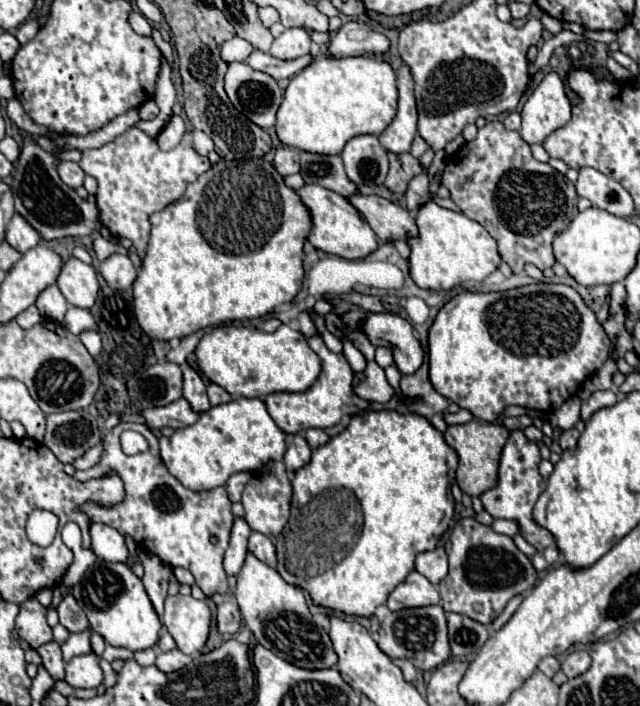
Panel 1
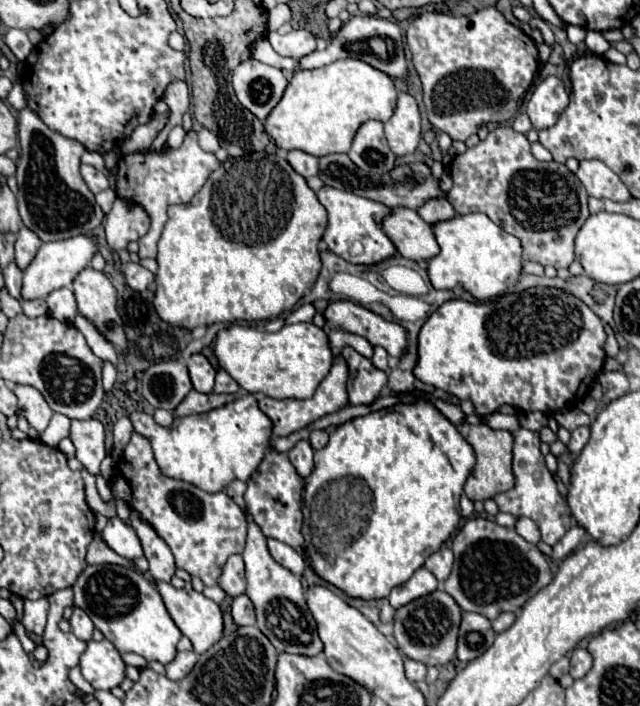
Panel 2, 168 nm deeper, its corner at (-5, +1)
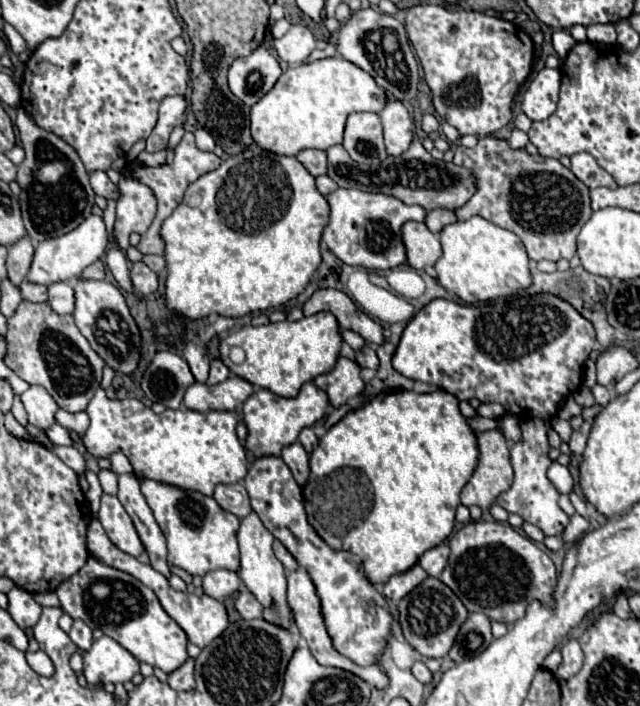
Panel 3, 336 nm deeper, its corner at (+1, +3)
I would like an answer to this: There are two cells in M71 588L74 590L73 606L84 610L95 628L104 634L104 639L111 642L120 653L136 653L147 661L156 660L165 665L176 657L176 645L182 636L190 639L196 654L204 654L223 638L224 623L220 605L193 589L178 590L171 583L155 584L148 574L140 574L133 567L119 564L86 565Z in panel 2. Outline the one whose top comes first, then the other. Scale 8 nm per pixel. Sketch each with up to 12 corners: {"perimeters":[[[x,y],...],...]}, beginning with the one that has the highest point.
{"perimeters":[[[86,565],[73,606],[162,665],[183,635],[148,574]],[[157,583],[174,624],[204,654],[223,638],[220,605]]]}

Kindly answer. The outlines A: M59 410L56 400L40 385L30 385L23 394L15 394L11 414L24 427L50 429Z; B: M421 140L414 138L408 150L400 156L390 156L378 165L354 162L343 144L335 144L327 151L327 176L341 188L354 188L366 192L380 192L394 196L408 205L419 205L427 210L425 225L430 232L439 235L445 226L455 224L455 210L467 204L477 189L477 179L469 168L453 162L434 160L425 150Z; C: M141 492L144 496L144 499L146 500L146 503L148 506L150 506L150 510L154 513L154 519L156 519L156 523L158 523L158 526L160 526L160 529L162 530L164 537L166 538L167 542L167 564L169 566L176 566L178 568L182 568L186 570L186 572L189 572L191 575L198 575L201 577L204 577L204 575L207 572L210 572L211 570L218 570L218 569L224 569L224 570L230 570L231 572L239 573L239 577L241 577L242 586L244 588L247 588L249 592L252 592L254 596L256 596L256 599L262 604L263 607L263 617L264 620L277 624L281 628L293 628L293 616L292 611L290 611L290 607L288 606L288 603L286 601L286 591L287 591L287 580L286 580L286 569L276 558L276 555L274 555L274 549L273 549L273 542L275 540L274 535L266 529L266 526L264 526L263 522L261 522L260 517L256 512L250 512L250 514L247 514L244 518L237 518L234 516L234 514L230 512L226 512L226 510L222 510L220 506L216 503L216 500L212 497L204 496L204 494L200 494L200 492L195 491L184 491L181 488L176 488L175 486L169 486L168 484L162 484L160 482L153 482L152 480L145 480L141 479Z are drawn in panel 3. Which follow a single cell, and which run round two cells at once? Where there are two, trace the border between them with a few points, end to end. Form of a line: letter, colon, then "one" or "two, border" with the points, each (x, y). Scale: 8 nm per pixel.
A: two, border (21, 395), (20, 399), (29, 425)
B: two, border (427, 211), (435, 208), (449, 208), (454, 211)
C: two, border (241, 519), (236, 532), (240, 565), (238, 568), (239, 572)

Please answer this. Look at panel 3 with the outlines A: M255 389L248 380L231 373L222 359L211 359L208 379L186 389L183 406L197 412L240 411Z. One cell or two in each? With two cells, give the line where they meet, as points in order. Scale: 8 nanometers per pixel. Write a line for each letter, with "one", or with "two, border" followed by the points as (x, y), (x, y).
A: two, border (231, 374), (214, 385), (204, 383)

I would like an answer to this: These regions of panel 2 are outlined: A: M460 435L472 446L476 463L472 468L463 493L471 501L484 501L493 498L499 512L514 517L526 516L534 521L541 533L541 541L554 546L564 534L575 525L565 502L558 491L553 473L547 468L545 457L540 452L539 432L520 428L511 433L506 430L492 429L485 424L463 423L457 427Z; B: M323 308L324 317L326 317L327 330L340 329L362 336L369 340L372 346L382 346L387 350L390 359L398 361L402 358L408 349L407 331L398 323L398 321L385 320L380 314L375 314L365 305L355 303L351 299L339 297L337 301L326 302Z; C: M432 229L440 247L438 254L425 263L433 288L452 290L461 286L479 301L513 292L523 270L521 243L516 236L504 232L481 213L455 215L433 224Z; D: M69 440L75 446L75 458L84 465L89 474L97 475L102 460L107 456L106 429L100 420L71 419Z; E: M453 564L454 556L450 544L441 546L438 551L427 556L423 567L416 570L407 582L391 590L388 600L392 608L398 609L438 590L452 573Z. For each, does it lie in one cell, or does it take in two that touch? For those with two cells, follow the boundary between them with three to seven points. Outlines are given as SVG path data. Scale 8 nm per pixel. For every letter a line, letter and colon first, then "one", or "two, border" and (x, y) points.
A: two, border (513, 433), (512, 472), (514, 484), (509, 490), (492, 497)
B: one
C: one
D: one
E: two, border (423, 567), (433, 575), (441, 584)

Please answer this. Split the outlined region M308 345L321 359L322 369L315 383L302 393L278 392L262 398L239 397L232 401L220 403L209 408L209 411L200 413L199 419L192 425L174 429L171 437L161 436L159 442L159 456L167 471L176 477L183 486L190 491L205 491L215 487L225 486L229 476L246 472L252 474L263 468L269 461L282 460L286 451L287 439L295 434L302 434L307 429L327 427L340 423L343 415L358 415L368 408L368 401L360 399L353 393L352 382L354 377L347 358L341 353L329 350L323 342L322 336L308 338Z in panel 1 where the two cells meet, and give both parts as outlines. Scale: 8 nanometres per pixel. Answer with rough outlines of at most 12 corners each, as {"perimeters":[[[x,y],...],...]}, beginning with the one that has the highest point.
{"perimeters":[[[320,335],[308,345],[322,363],[302,393],[263,398],[271,419],[288,437],[325,430],[368,401],[353,393],[345,355]],[[232,398],[159,437],[190,491],[282,460],[262,398]]]}

